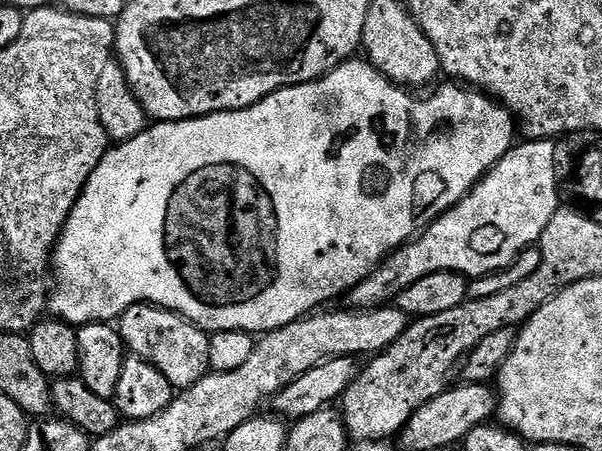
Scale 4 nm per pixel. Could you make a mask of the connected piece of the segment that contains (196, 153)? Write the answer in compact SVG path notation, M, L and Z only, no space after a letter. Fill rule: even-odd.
M352 59L316 81L279 89L248 109L210 113L207 117L194 117L192 121L155 123L133 139L108 148L87 181L59 236L59 244L55 246L53 284L49 289L50 316L78 327L98 321L114 322L134 305L160 305L181 314L208 335L221 331L262 335L322 310L326 301L354 289L394 249L400 249L442 213L452 209L510 149L515 148L517 121L504 105L474 88L459 83L447 84L451 85L441 86L436 93L429 94L426 101L381 75L366 60Z

